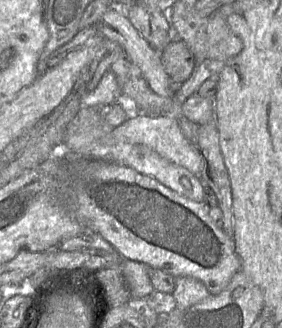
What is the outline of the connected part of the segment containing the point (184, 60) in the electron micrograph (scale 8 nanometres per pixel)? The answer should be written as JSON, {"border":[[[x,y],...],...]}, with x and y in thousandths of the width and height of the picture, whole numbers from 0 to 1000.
{"border":[[[621,113],[567,168],[585,216],[613,247],[649,256],[670,241],[691,204],[691,174],[645,122]]]}

